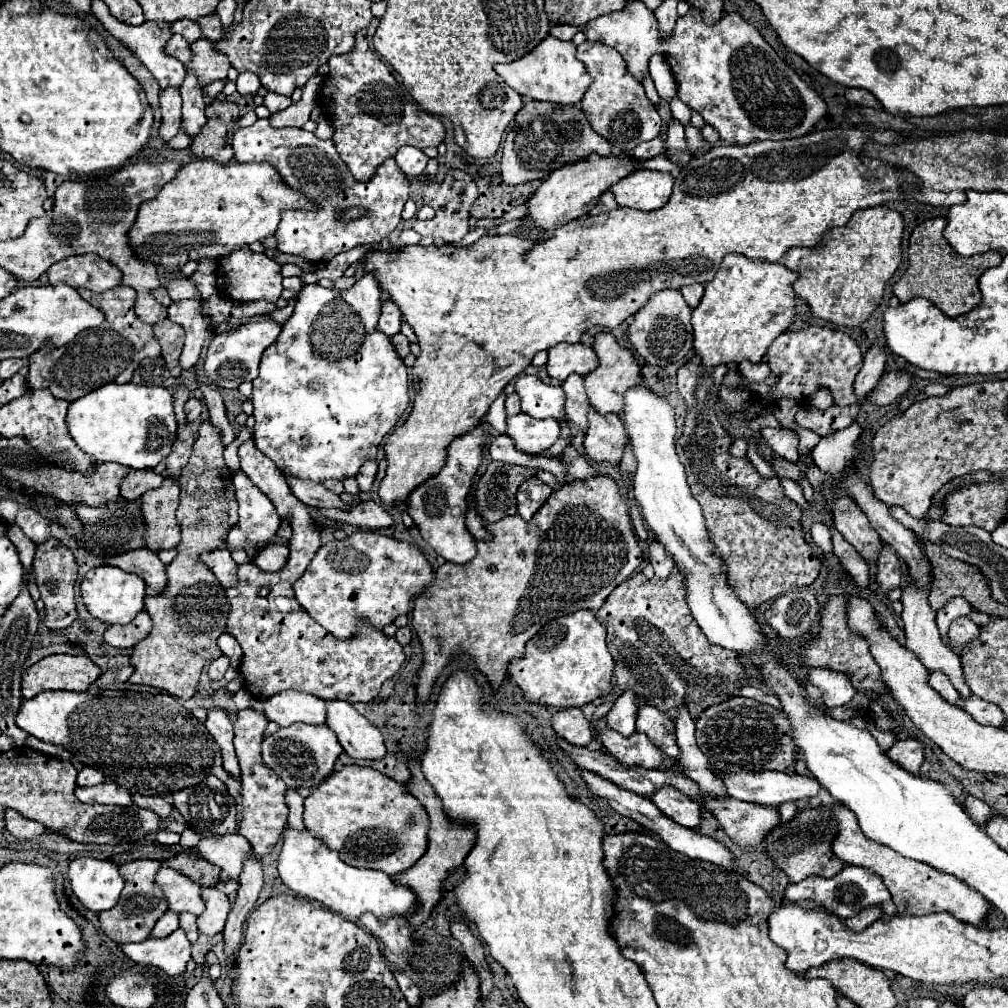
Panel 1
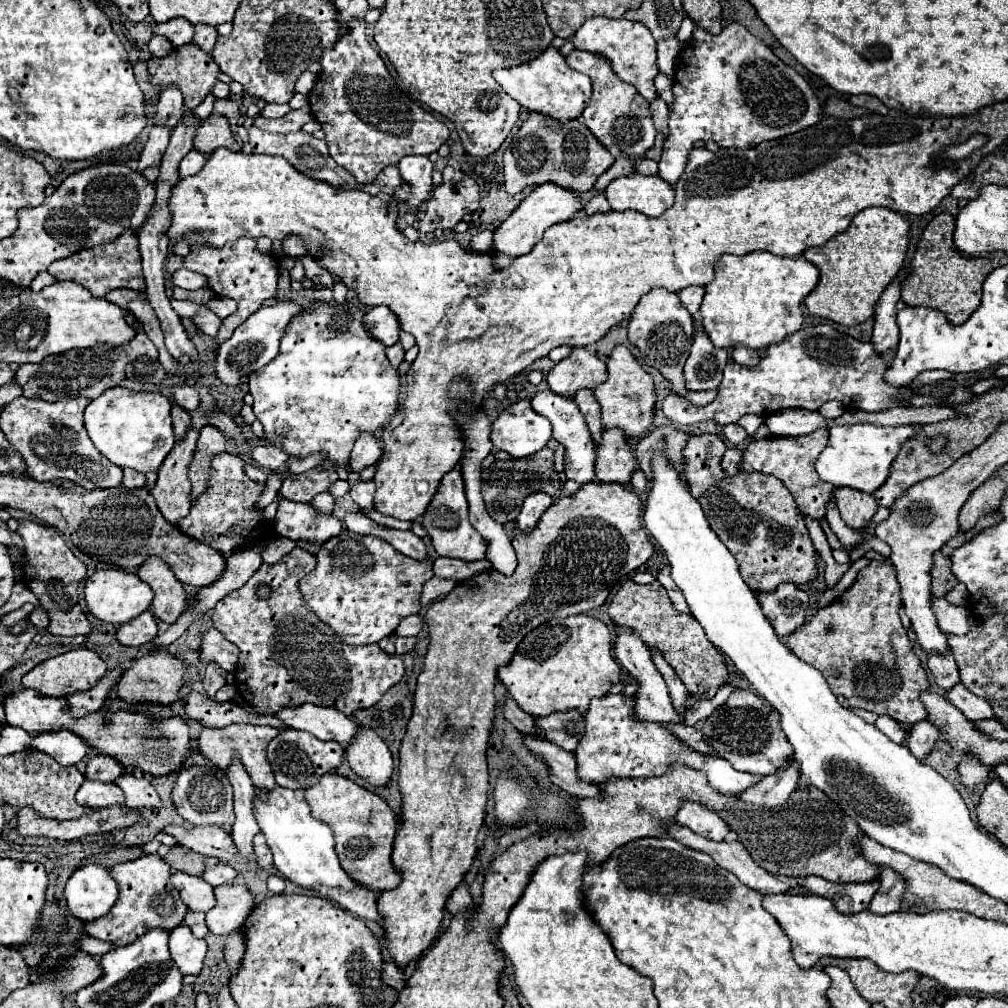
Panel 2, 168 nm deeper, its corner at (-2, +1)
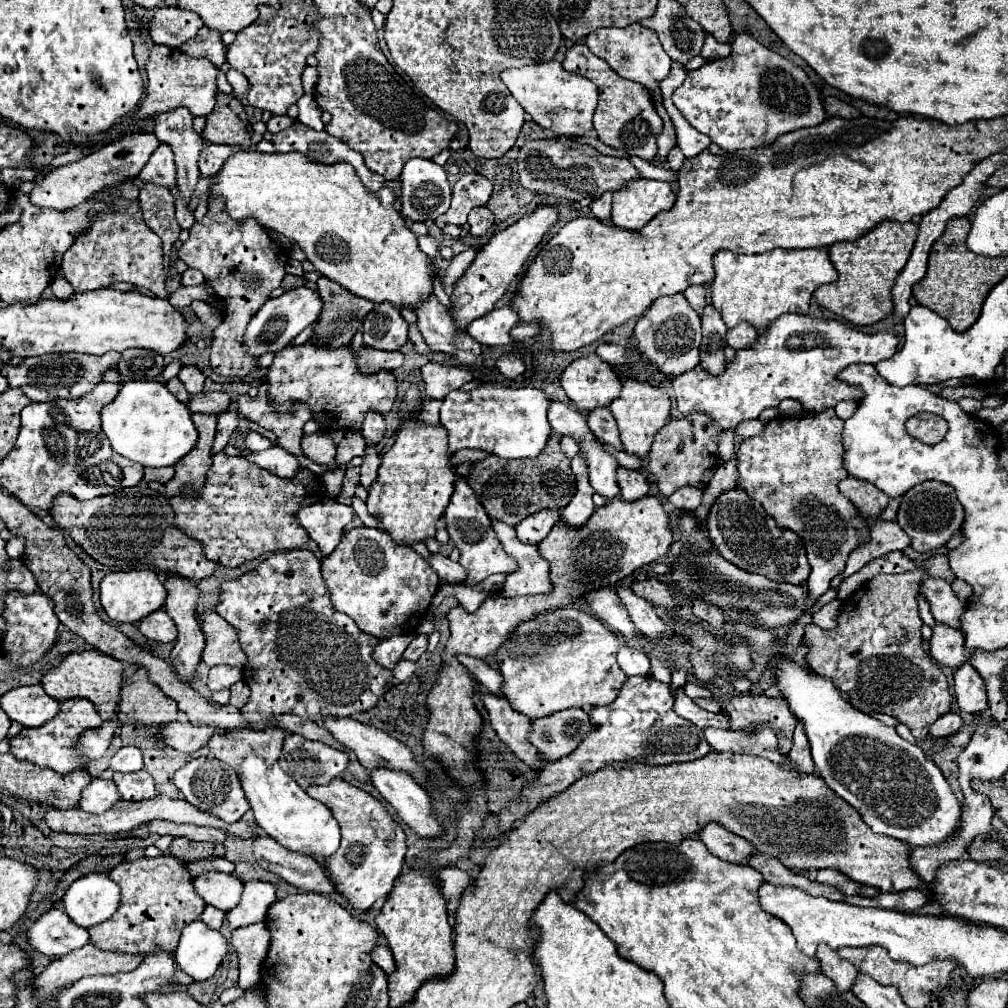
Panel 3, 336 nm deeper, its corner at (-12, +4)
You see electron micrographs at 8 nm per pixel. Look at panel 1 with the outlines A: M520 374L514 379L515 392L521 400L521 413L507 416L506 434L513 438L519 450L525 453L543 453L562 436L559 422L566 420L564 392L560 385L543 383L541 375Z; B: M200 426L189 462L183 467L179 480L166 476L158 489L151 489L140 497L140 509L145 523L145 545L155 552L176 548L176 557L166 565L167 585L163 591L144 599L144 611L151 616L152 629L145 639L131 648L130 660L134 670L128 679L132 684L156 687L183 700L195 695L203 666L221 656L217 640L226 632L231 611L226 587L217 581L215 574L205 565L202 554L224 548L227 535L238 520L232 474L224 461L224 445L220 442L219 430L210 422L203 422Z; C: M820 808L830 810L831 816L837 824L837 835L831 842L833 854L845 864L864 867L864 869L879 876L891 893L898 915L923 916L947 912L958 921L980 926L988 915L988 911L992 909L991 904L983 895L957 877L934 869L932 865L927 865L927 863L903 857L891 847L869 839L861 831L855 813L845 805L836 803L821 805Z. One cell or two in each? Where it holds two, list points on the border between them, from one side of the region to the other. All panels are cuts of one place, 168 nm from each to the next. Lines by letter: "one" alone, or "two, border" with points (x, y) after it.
A: two, border (521, 412), (526, 412), (535, 417), (553, 417), (558, 422)
B: two, border (178, 480), (179, 502), (175, 517), (180, 528), (181, 538), (176, 547)
C: one

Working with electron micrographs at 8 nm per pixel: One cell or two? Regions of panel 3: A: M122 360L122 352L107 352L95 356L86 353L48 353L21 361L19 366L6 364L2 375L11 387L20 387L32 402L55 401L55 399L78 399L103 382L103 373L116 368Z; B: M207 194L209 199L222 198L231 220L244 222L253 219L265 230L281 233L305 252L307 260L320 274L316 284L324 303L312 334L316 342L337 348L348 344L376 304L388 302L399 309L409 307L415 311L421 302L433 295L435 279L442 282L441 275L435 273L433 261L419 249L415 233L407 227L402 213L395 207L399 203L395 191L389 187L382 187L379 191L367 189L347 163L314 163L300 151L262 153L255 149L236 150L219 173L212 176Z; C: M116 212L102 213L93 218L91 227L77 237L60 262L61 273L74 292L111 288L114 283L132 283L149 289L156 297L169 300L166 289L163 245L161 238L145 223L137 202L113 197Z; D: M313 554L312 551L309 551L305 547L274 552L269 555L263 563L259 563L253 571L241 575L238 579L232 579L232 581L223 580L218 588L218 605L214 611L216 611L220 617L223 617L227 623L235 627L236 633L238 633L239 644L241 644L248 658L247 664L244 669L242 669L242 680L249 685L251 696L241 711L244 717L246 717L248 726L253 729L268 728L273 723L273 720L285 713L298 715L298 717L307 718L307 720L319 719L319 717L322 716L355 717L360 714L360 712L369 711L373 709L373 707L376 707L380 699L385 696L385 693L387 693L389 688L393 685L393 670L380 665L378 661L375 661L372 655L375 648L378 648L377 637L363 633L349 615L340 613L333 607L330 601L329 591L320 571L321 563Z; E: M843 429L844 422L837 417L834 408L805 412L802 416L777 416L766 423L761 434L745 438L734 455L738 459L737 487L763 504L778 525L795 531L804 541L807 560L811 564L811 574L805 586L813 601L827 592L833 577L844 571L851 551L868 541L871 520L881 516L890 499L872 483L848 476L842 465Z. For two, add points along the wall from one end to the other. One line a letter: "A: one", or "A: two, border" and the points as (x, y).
A: one
B: two, border (320, 275), (322, 274), (334, 280), (357, 296), (371, 300), (375, 304)
C: one
D: one
E: two, border (848, 476), (837, 484), (838, 488), (852, 505), (870, 521)

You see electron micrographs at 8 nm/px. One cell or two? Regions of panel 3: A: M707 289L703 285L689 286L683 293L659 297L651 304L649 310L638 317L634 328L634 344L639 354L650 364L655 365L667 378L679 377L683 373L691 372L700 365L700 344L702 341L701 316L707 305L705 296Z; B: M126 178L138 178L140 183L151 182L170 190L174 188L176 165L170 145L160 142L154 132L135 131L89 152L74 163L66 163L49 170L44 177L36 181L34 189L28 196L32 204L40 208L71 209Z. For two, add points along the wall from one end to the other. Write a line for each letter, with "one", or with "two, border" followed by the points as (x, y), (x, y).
A: two, border (682, 293), (687, 303), (700, 316)
B: two, border (160, 142), (137, 173), (138, 177)

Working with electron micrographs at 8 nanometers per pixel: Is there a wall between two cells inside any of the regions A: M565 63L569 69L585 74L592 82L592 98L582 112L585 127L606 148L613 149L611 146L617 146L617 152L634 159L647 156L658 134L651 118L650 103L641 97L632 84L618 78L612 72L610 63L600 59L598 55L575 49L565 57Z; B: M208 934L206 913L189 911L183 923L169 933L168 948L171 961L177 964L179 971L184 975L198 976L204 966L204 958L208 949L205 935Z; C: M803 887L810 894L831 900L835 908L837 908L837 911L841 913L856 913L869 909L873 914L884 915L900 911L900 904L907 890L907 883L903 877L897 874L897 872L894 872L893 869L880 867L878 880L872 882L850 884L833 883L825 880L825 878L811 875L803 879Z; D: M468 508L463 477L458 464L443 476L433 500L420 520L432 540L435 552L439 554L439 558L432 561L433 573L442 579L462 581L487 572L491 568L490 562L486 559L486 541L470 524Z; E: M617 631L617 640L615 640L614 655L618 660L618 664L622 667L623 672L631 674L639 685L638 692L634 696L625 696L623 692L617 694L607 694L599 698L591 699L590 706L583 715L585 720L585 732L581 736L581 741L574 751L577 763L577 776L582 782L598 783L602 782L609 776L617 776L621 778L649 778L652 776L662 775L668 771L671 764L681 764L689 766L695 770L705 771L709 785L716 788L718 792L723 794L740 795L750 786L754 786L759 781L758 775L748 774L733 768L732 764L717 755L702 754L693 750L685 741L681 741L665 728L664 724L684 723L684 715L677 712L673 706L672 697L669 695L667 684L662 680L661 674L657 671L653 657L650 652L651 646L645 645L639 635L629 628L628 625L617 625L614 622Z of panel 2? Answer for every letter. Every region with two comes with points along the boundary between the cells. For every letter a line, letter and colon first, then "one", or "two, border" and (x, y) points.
A: one
B: two, border (183, 923), (197, 937), (203, 939)
C: two, border (878, 880), (879, 885), (868, 903), (868, 908)
D: two, border (439, 557), (448, 556), (466, 561), (485, 559)
E: two, border (634, 696), (634, 713), (640, 719), (663, 725)

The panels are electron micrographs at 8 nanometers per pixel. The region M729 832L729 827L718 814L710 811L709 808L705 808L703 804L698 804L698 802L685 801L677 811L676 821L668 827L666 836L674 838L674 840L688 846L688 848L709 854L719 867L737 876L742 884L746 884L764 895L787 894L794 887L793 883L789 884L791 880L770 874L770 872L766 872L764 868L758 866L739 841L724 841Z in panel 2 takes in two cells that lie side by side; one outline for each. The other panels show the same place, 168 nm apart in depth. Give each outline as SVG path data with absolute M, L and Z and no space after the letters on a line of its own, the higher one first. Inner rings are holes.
M685 801L677 811L676 821L694 835L704 836L714 842L724 841L730 832L729 827L718 814L698 802Z
M677 821L672 823L670 827L668 827L666 831L666 836L670 838L674 838L674 840L677 840L677 842L680 842L680 844L684 844L684 846L688 846L688 848L692 848L693 850L698 850L701 852L705 852L705 854L709 854L711 856L711 859L719 867L724 868L725 870L728 870L728 872L731 872L737 878L742 882L742 884L746 884L750 888L754 888L758 892L762 892L762 894L787 894L789 890L791 890L792 887L794 887L794 884L789 879L780 878L776 875L770 874L770 872L766 872L764 868L761 868L761 866L758 866L756 862L753 861L753 858L751 858L750 854L745 850L745 847L742 846L742 844L737 842L714 842L713 840L709 840L708 838L705 838L704 836L694 835L693 832L690 832L688 828L685 828L685 826L681 826Z

